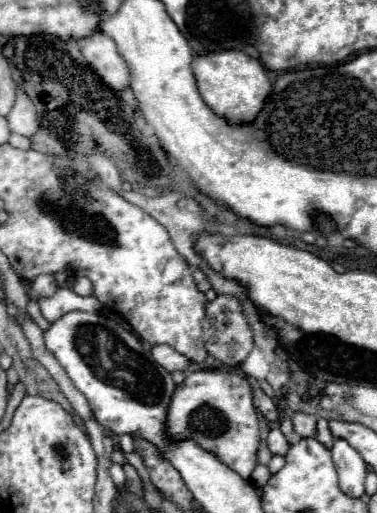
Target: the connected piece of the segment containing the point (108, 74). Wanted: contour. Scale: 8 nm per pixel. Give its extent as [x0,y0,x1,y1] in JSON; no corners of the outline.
[82,32,130,92]

